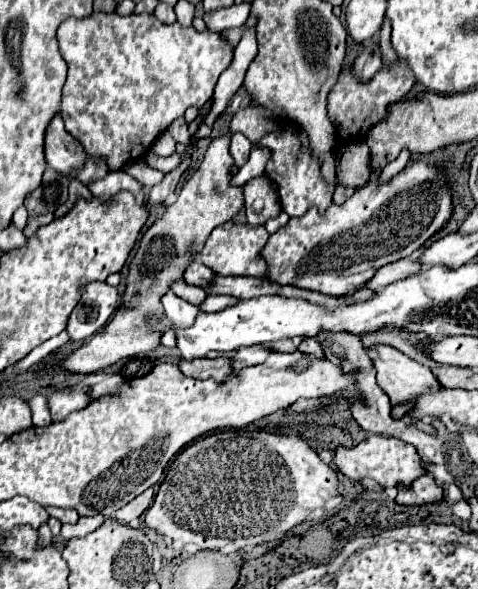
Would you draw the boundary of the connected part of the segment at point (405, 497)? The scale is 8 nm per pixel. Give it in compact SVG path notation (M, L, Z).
M423 474L421 478L417 478L417 482L413 482L413 486L409 486L409 490L405 490L405 486L397 486L397 504L405 504L405 506L421 506L421 504L431 504L443 498L443 490L435 484L433 476Z

